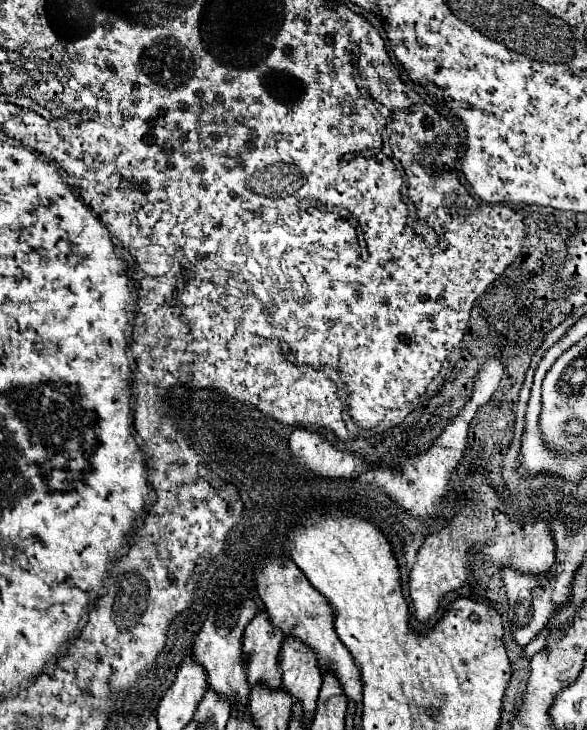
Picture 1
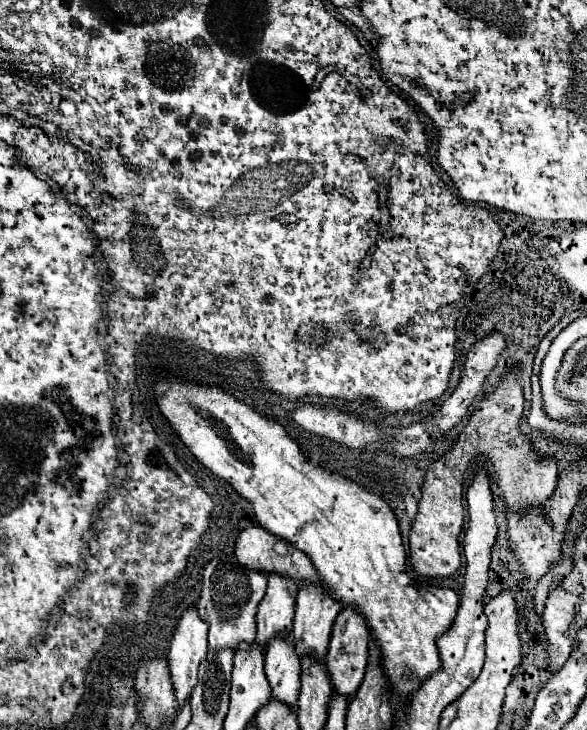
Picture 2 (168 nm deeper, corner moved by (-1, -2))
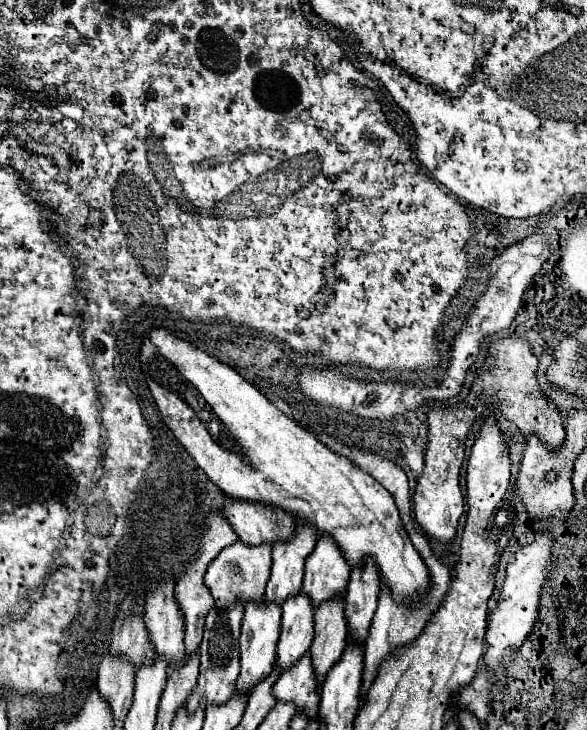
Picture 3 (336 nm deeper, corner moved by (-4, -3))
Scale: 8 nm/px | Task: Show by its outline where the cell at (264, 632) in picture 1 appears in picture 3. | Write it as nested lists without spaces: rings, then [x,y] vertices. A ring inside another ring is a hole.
[[[305,522],[305,526],[295,526],[295,530],[293,542],[277,542],[277,546],[273,546],[273,566],[265,598],[277,604],[301,590],[305,558],[313,552],[317,542],[317,534],[313,534],[309,522]]]

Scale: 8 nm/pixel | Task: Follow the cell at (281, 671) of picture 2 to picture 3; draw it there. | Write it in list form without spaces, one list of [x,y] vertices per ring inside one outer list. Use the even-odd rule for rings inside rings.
[[[305,594],[289,598],[283,608],[283,628],[277,644],[277,666],[281,670],[291,668],[313,642],[313,606]]]

